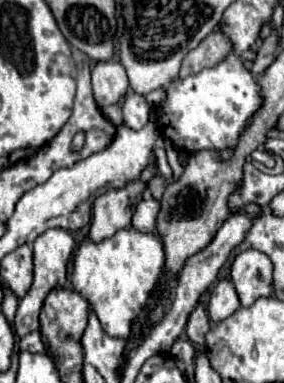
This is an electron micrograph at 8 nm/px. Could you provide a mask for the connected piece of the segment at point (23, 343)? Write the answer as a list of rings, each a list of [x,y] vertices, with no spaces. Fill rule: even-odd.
[[[31,332],[29,336],[21,338],[21,340],[19,340],[19,350],[21,350],[21,352],[27,352],[27,350],[29,350],[29,352],[33,352],[33,354],[43,352],[45,346],[43,346],[43,342],[41,342],[39,332]]]

